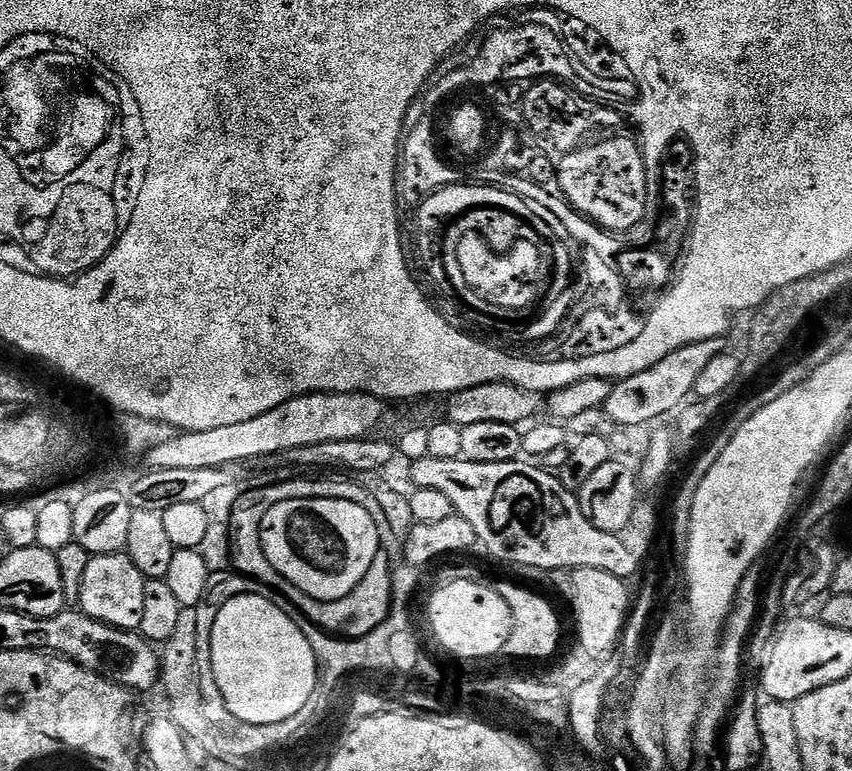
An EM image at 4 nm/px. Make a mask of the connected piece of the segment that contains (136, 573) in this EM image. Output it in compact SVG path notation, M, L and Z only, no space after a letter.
M111 552L93 556L82 574L79 611L91 620L108 624L111 628L125 630L139 629L142 622L144 575L134 566L134 562L124 552Z

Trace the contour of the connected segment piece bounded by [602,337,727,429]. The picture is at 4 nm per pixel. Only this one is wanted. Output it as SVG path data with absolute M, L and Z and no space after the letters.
M723 337L707 339L690 346L682 346L682 350L674 350L674 354L666 354L662 362L650 366L650 370L642 370L642 374L634 374L630 378L619 381L615 385L610 398L603 404L603 415L613 420L621 429L641 426L644 422L663 421L677 411L696 391L696 383L704 367L712 358L723 355L727 348Z

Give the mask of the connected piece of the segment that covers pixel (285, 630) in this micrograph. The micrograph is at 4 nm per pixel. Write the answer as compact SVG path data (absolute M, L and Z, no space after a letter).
M238 596L221 606L213 622L212 650L214 676L218 682L218 689L221 691L221 698L230 714L244 723L252 723L254 726L270 726L274 723L285 722L286 719L293 717L298 710L301 710L302 706L306 706L310 697L318 692L318 665L314 650L311 649L302 630L296 625L295 619L288 617L285 609L276 606L267 596Z

